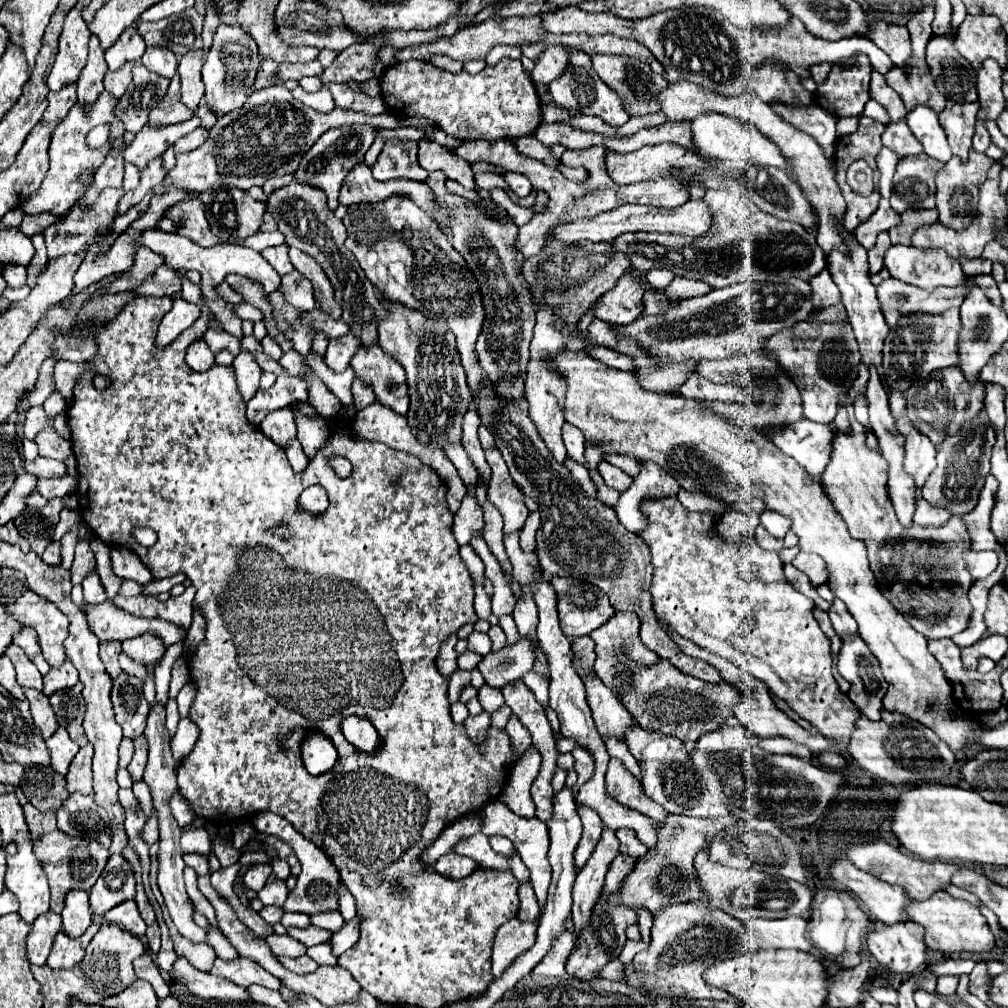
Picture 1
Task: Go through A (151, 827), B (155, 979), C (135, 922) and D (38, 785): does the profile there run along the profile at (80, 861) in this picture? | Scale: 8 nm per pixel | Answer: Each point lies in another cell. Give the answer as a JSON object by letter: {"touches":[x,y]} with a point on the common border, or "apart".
{"A":"apart","B":"apart","C":"apart","D":{"touches":[34,805]}}

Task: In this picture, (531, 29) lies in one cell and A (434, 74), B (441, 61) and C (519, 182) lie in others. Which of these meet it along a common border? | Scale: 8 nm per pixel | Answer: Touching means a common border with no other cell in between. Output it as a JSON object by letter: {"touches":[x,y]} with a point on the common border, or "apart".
{"A":{"touches":[413,60]},"B":{"touches":[448,56]},"C":"apart"}

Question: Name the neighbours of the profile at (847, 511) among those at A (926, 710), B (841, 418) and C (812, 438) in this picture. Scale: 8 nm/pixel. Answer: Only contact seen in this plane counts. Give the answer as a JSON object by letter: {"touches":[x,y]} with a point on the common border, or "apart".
{"A":{"touches":[839,513]},"B":{"touches":[849,422]},"C":{"touches":[830,455]}}

